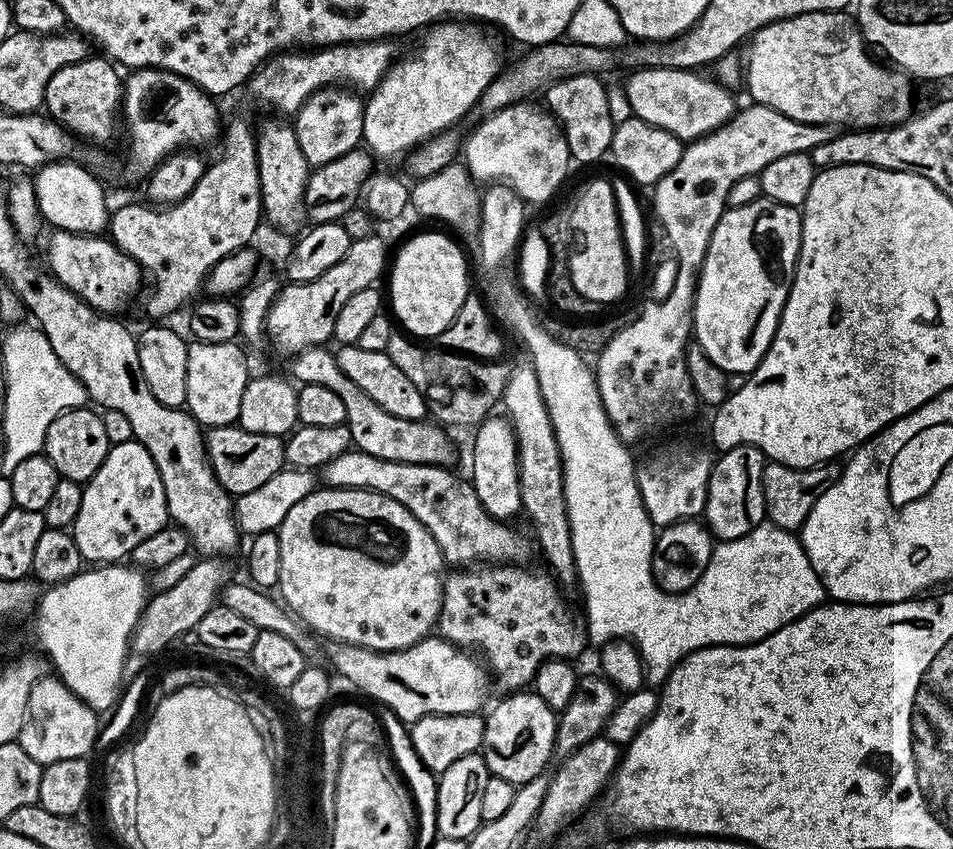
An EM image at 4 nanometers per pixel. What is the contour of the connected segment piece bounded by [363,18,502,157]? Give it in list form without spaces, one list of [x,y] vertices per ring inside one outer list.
[[[456,18],[437,22],[423,33],[424,41],[413,56],[399,57],[393,63],[364,104],[363,143],[367,151],[377,157],[403,157],[434,134],[459,125],[459,120],[479,105],[480,95],[502,65],[491,38],[476,28]]]

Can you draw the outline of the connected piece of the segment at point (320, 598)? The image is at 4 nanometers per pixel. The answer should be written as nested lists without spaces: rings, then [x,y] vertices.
[[[321,487],[286,514],[278,535],[282,546],[279,595],[288,611],[313,633],[375,652],[397,652],[414,646],[437,627],[444,593],[444,556],[426,526],[389,496],[357,488]]]

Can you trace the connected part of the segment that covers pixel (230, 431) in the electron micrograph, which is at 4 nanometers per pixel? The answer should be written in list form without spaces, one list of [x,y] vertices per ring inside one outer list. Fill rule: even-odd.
[[[236,424],[207,429],[204,448],[208,452],[208,461],[218,482],[233,498],[250,494],[250,490],[258,490],[258,486],[270,482],[270,478],[274,478],[274,474],[278,474],[286,464],[284,440],[281,437],[254,434]]]

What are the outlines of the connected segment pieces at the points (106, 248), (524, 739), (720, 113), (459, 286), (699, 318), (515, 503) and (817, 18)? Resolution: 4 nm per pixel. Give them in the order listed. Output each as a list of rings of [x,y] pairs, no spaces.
[[[61,228],[49,231],[49,236],[43,237],[44,256],[48,259],[47,271],[51,272],[62,286],[66,286],[79,300],[86,302],[95,312],[105,314],[120,314],[120,311],[139,297],[142,292],[142,269],[140,264],[130,254],[126,254],[111,239],[100,234],[87,232],[67,232]]]
[[[521,690],[505,695],[492,708],[492,713],[487,713],[484,722],[484,747],[482,755],[491,775],[506,778],[506,782],[517,786],[530,782],[536,776],[545,775],[548,763],[553,763],[552,756],[556,752],[556,729],[558,716],[553,712],[542,698],[538,698],[531,690]]]
[[[638,68],[627,73],[628,81],[623,81],[622,87],[629,99],[633,117],[645,120],[670,134],[674,134],[681,142],[699,141],[702,136],[711,136],[719,130],[727,120],[731,120],[738,111],[738,103],[732,97],[733,93],[719,84],[714,78],[708,80],[696,70],[686,68]]]
[[[424,232],[421,236],[416,236],[413,240],[408,240],[404,244],[404,249],[396,256],[396,261],[391,261],[390,276],[392,272],[392,309],[391,315],[395,317],[405,333],[413,337],[432,336],[439,338],[442,330],[454,322],[462,302],[470,295],[468,288],[468,264],[464,261],[464,252],[448,236],[443,236],[440,232]]]
[[[761,198],[746,206],[728,208],[716,221],[708,238],[708,248],[700,263],[700,275],[696,277],[696,296],[692,300],[692,331],[695,343],[724,372],[747,374],[762,362],[774,334],[778,330],[780,315],[796,272],[796,259],[800,256],[802,234],[800,208],[782,206]]]
[[[493,414],[480,421],[472,440],[472,473],[470,479],[482,506],[497,520],[507,521],[508,516],[521,511],[520,466],[516,462],[516,433],[503,415]]]
[[[847,11],[807,12],[768,24],[751,36],[747,41],[747,48],[748,60],[746,56],[742,80],[745,85],[748,83],[751,99],[757,104],[765,104],[786,114],[786,118],[811,124],[872,126],[881,116],[884,119],[881,121],[891,126],[907,120],[910,115],[908,92],[904,89],[905,77],[887,63],[879,64],[871,56],[873,53],[860,32],[859,24]]]

